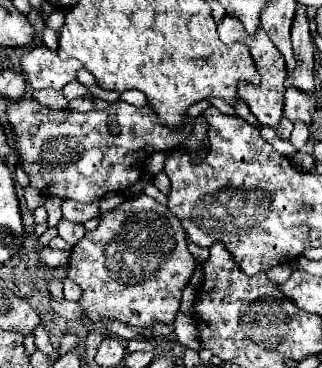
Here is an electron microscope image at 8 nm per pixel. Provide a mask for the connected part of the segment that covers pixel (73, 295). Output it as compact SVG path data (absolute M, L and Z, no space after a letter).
M69 277L63 279L63 291L65 291L67 301L79 301L81 293L83 293L83 289L77 283L73 283Z

